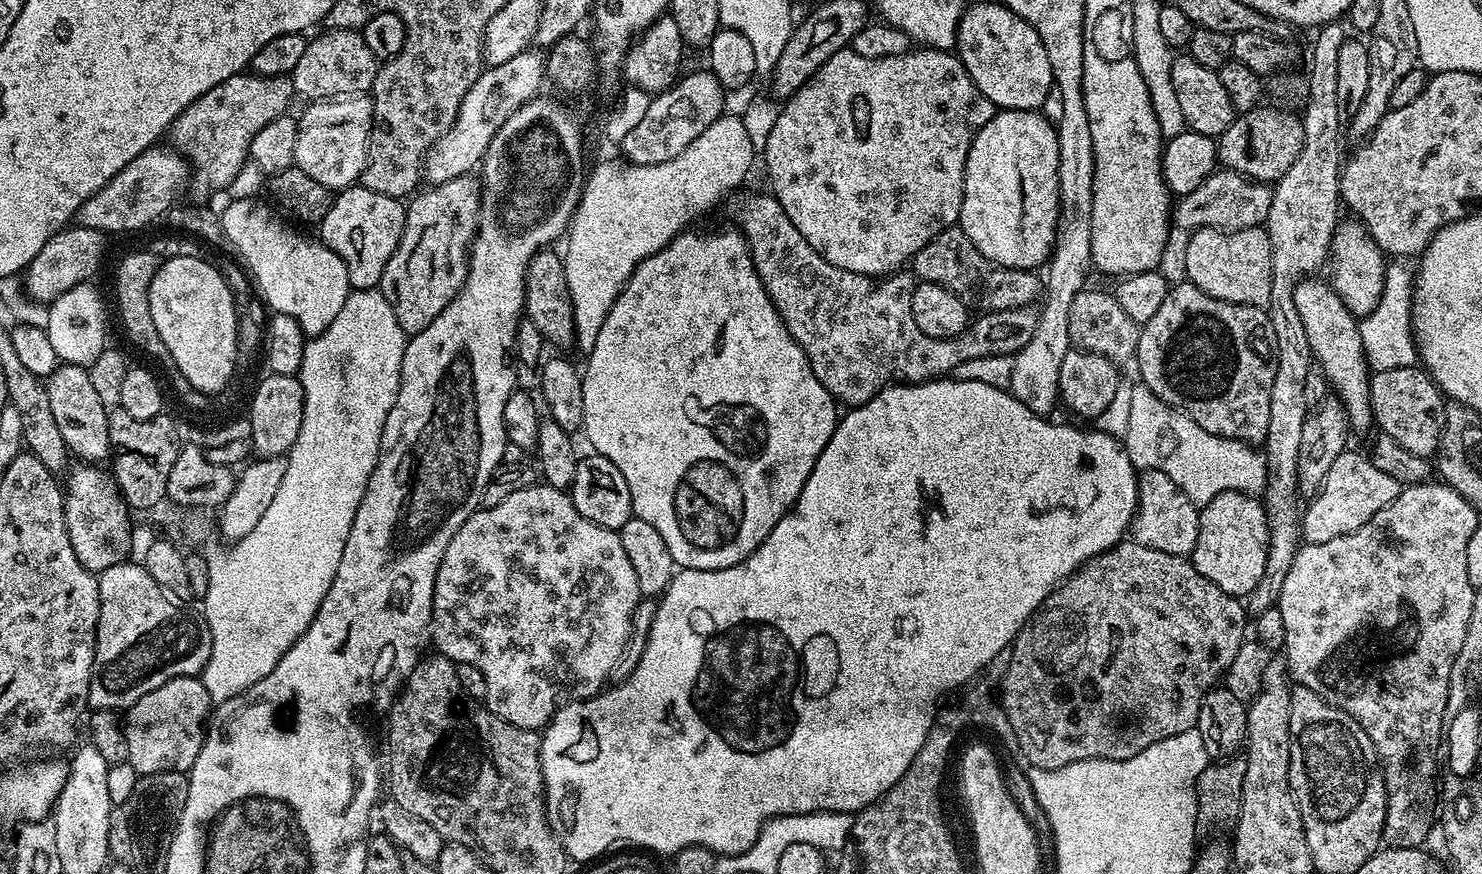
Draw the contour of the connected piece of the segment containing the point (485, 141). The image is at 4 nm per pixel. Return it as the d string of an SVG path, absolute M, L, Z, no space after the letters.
M525 50L508 62L501 65L485 67L480 77L466 90L462 106L456 115L454 126L438 138L438 142L424 157L423 175L429 185L450 182L450 178L467 176L472 167L483 161L486 150L499 128L505 127L512 117L521 111L523 104L531 105L541 95L543 84L546 84L546 60L533 50Z

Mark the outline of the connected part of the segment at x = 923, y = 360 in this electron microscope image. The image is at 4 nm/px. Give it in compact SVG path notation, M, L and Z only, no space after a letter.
M765 194L765 196L742 197L736 204L736 220L735 223L738 225L739 231L744 233L744 239L748 242L748 253L752 255L752 261L758 270L758 278L762 278L762 286L766 286L766 294L770 294L786 330L790 330L794 342L798 342L798 346L802 346L806 358L812 364L814 378L818 378L818 382L822 382L822 386L826 386L832 399L841 405L865 404L870 402L870 398L877 396L883 388L894 384L922 384L926 380L947 377L949 374L955 373L957 366L966 362L974 354L971 342L964 340L965 338L939 340L930 338L930 334L922 334L922 330L918 330L918 322L914 322L914 310L912 309L914 280L911 275L908 277L900 276L904 274L892 274L887 278L873 278L854 274L850 270L842 270L838 266L830 266L830 262L826 262L826 258L822 258L818 254L818 250L814 250L814 246L810 246L810 242L806 242L806 238L802 238L802 234L798 234L794 222L790 222L790 218L786 218L786 210L782 210L782 206L776 201L775 196Z

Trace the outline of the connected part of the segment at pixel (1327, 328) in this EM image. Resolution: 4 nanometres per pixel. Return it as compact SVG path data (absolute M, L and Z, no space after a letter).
M1305 278L1299 280L1294 290L1294 304L1306 326L1306 338L1312 347L1315 363L1323 370L1335 395L1340 397L1348 415L1348 423L1353 429L1364 432L1374 424L1372 403L1370 402L1370 367L1364 357L1365 337L1358 325L1357 317L1349 312L1342 298L1334 291L1327 279Z

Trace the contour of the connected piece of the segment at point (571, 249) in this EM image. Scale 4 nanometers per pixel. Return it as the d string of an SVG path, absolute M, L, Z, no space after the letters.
M725 114L710 122L710 126L706 126L706 130L702 130L702 134L698 134L698 138L694 138L694 142L690 142L690 146L678 154L678 158L670 158L670 162L629 164L617 158L604 160L589 169L584 192L572 216L572 223L569 224L566 236L569 239L568 246L562 256L571 308L574 310L574 342L577 349L582 350L581 353L592 352L606 315L641 261L665 248L679 232L685 231L691 225L688 223L707 204L714 203L723 192L738 187L752 168L752 157L754 151L741 117Z

